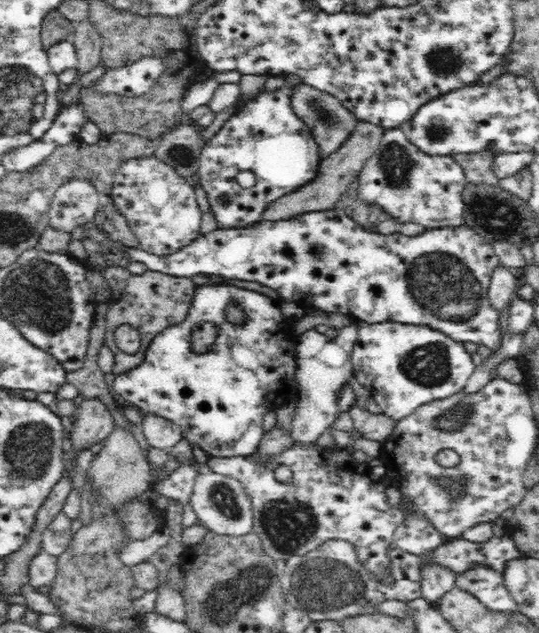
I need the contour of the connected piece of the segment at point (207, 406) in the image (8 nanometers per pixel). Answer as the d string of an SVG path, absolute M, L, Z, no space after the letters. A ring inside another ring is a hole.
M198 284L194 288L191 306L184 320L176 325L167 327L165 330L161 331L159 335L153 338L149 346L146 348L143 360L137 365L137 368L132 368L131 370L116 374L115 382L111 387L113 388L113 392L117 393L117 396L121 396L125 402L129 402L129 404L137 406L137 408L142 411L157 413L158 415L172 420L183 431L185 440L187 440L192 447L197 446L197 448L201 448L207 457L225 459L246 457L257 453L265 434L265 422L263 421L265 418L263 416L265 416L269 410L275 410L280 406L280 404L283 405L288 402L288 400L292 398L295 389L293 381L295 370L293 349L294 343L293 341L288 340L285 342L283 342L283 340L275 340L275 328L283 330L283 328L281 328L281 323L285 323L285 326L287 326L287 332L289 332L291 326L287 324L286 321L283 321L277 303L277 300L262 293L258 293L257 291L237 288L228 284ZM231 306L239 308L239 310L241 310L241 314L243 314L243 318L241 318L241 322L239 322L240 325L232 325L231 322L228 322L225 319L227 318L227 312L229 312L229 308L231 308ZM200 320L213 321L215 323L219 323L219 327L221 327L221 336L219 336L219 340L217 340L217 344L215 344L215 348L213 348L209 354L197 354L192 349L190 343L190 328Z

